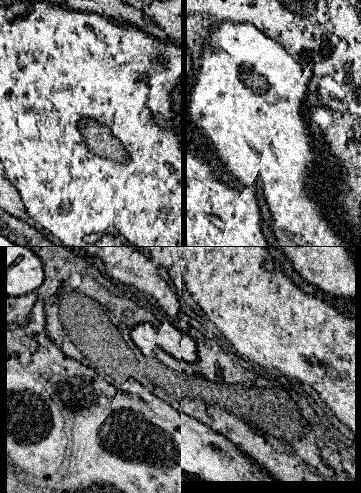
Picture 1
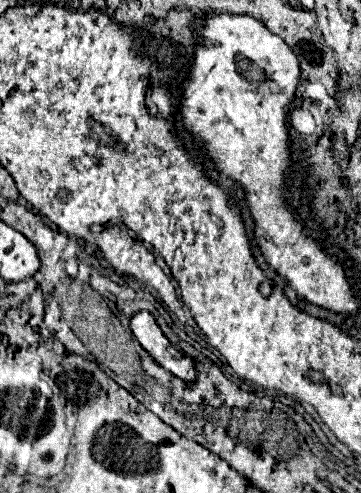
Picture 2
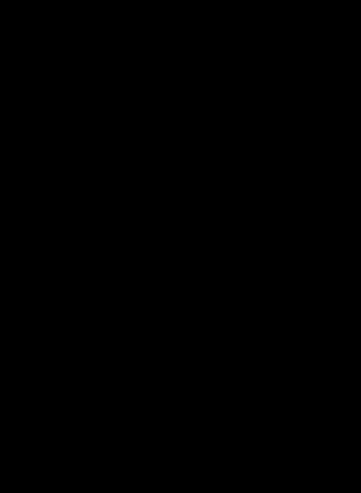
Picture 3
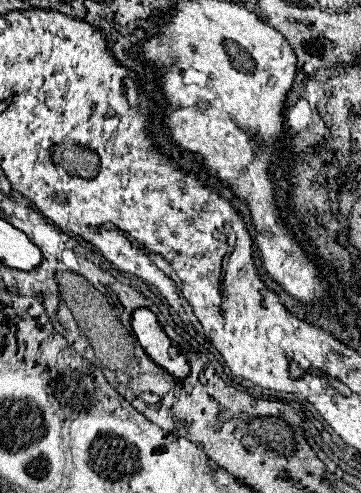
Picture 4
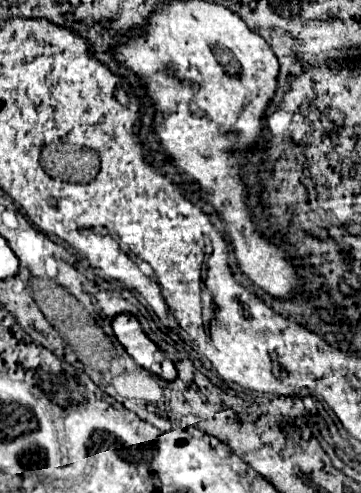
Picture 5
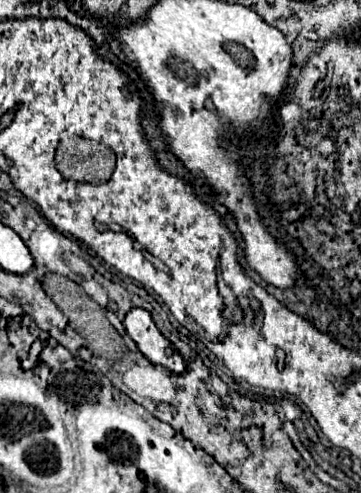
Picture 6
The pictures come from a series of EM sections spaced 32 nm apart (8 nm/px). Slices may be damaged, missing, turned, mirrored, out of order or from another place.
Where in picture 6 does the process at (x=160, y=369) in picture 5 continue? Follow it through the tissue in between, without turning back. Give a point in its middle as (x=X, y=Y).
(x=138, y=322)

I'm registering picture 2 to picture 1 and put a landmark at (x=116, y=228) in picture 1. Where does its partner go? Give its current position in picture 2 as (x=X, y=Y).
(x=121, y=221)

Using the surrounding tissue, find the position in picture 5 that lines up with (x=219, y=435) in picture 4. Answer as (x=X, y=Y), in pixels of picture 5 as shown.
(x=242, y=431)

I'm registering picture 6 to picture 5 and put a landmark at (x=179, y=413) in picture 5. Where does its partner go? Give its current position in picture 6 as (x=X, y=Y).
(x=191, y=413)

